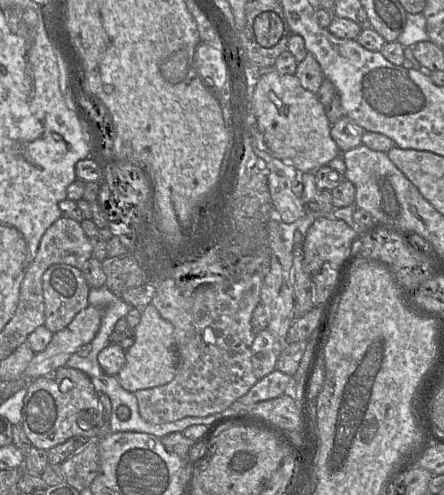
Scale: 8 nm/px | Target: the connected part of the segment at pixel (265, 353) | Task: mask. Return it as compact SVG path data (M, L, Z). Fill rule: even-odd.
M268 329L255 334L251 347L253 372L261 379L276 369L276 362L285 342L280 341Z

